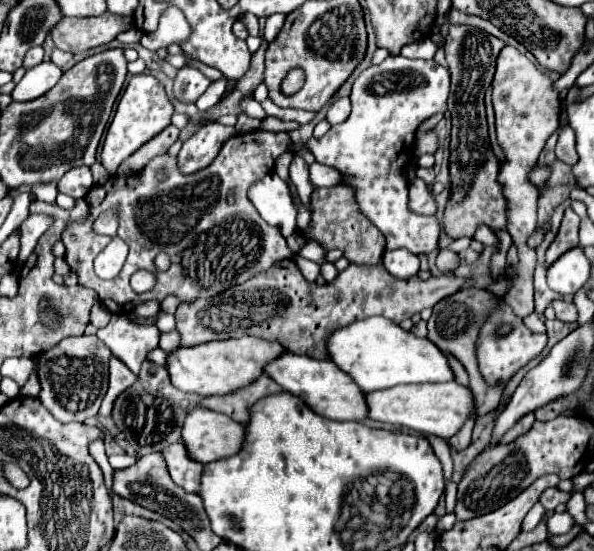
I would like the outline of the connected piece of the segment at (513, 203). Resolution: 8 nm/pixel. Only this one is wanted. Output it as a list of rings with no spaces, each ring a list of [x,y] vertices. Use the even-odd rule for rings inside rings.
[[[504,46],[498,54],[496,72],[492,80],[492,106],[496,116],[496,136],[498,144],[504,152],[502,170],[498,174],[498,182],[502,184],[504,198],[508,200],[508,232],[512,236],[512,242],[518,248],[518,270],[512,280],[510,290],[506,292],[506,302],[512,306],[516,316],[526,318],[534,312],[534,288],[532,288],[532,276],[536,268],[536,252],[528,248],[526,240],[530,236],[530,230],[536,228],[536,208],[538,208],[538,190],[530,184],[526,178],[528,172],[538,162],[538,156],[546,144],[546,140],[556,132],[560,124],[560,100],[558,92],[554,88],[554,82],[540,72],[524,54],[520,54],[514,46]]]

